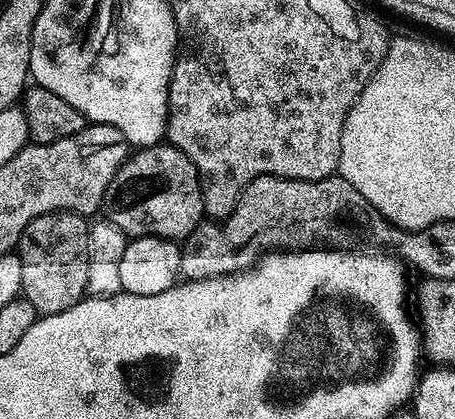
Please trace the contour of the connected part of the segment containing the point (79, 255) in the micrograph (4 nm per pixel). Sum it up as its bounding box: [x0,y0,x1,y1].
[17,213,89,315]

